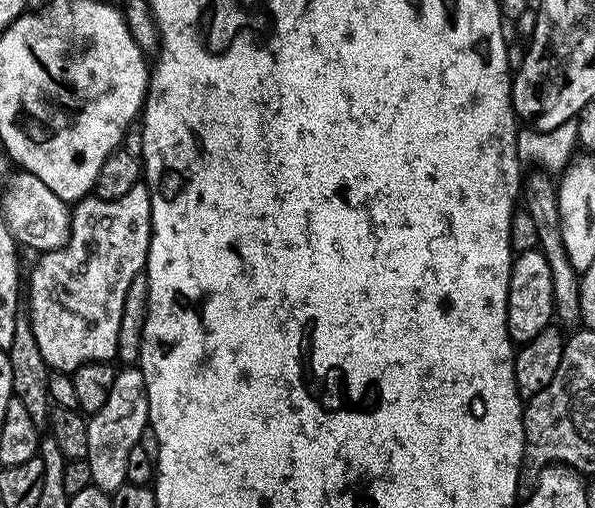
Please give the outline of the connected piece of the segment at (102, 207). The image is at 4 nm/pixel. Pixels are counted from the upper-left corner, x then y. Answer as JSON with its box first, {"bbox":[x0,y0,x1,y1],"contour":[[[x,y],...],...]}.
{"bbox":[29,184,151,374],"contour":[[[138,184],[125,196],[115,200],[103,200],[94,196],[79,199],[71,206],[71,240],[59,250],[48,250],[40,253],[31,270],[31,310],[29,317],[31,327],[37,336],[37,348],[41,348],[41,356],[45,356],[45,364],[52,371],[70,374],[87,362],[111,362],[119,352],[121,336],[121,308],[125,308],[125,292],[129,292],[129,284],[133,284],[133,276],[144,273],[147,264],[147,253],[151,243],[151,193],[146,185]]]}

